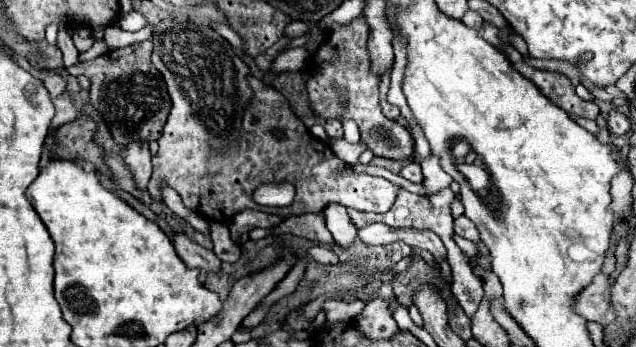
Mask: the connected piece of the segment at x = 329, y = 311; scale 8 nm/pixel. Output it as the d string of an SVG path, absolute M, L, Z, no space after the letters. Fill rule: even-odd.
M330 297L324 301L322 311L326 313L326 321L328 323L338 323L338 321L348 321L352 317L358 315L358 311L364 309L362 301L354 301L354 303L344 303L338 297Z

